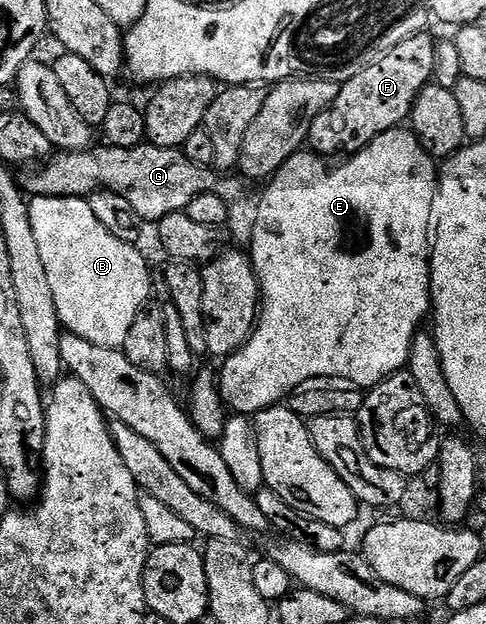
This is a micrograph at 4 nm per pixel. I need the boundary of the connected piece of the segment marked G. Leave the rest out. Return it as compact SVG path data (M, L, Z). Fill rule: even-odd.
M107 145L98 147L53 154L43 166L36 169L41 171L22 179L23 190L32 197L90 197L96 191L113 191L134 205L134 213L138 213L138 217L157 221L175 211L184 211L194 197L207 191L215 191L229 201L235 201L244 191L245 184L239 178L220 177L224 179L216 183L215 170L194 165L194 161L184 156L180 149L151 145L130 149Z

